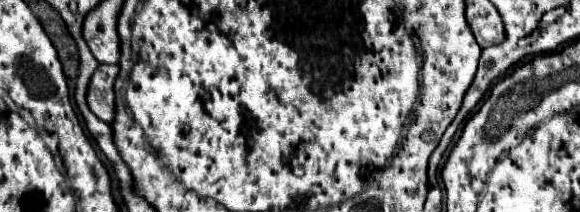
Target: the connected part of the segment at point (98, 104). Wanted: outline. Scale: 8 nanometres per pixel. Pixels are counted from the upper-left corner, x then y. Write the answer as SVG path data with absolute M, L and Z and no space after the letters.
M101 65L91 77L87 91L87 103L91 111L109 125L115 121L115 79L119 75L119 65Z

